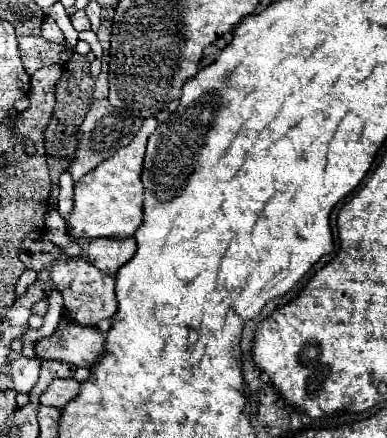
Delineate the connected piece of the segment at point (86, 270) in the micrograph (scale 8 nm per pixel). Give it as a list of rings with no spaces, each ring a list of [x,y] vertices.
[[[64,259],[54,263],[52,267],[52,281],[56,289],[62,291],[64,297],[64,309],[68,309],[68,315],[84,325],[96,325],[102,319],[108,319],[116,313],[118,301],[114,295],[114,277],[98,271],[90,261],[84,259]]]

